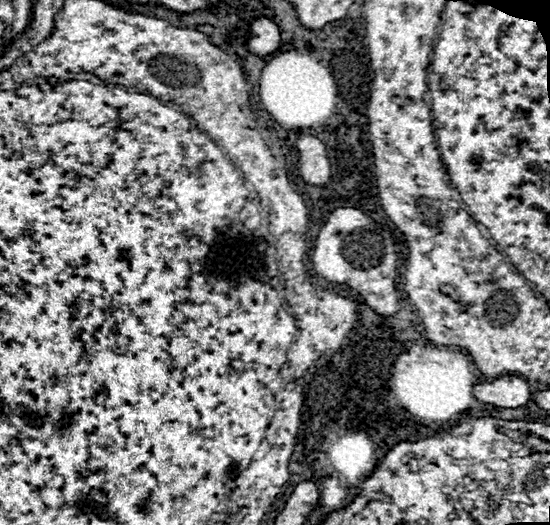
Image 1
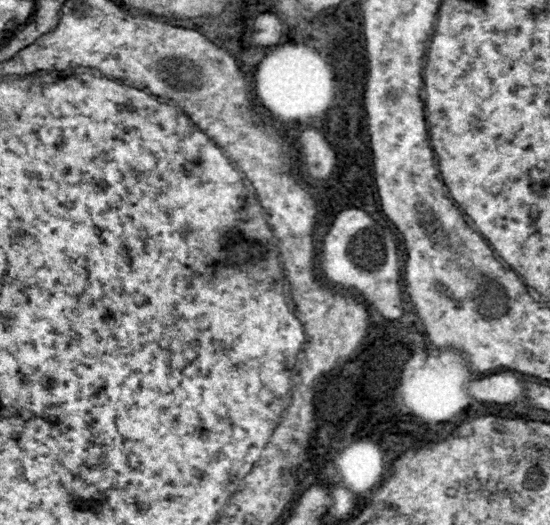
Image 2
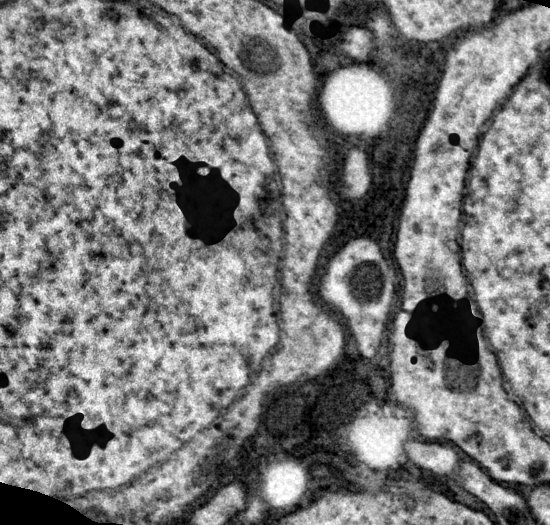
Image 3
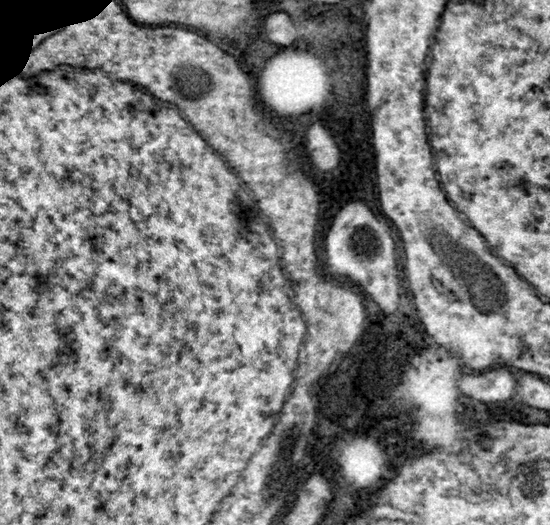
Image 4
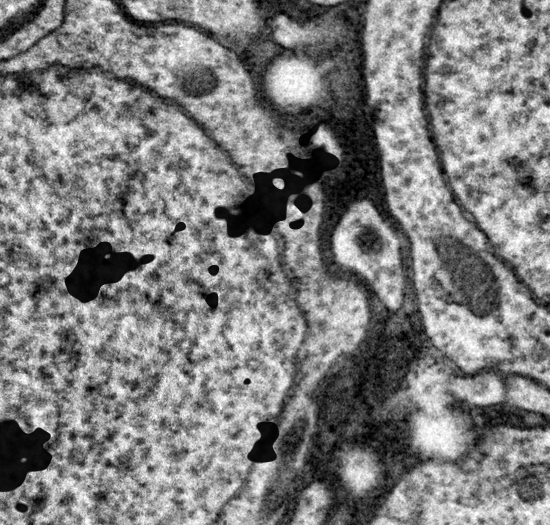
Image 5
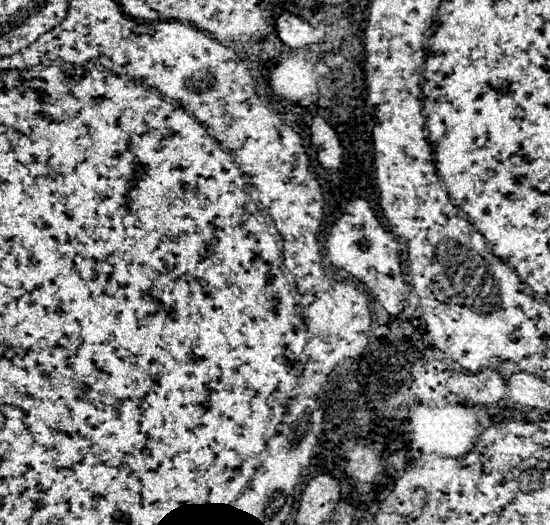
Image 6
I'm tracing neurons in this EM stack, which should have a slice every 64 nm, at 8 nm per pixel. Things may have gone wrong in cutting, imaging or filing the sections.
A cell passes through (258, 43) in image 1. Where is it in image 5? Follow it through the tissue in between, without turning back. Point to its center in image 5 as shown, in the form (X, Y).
(287, 33)

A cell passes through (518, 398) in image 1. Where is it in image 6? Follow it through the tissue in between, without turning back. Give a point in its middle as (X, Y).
(488, 387)

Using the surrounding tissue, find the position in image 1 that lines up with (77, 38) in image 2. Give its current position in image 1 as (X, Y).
(76, 45)

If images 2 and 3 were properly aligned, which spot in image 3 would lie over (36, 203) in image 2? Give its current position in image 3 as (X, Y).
(73, 122)

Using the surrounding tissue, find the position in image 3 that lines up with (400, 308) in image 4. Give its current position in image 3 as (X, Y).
(378, 355)

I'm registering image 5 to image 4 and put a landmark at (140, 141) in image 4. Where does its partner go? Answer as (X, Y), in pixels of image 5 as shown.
(137, 139)

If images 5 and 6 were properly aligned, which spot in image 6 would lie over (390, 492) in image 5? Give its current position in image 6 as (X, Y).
(394, 485)

